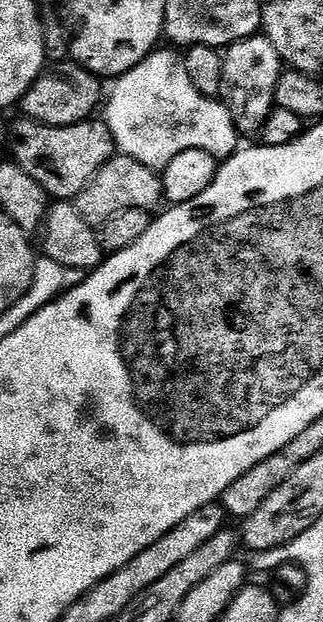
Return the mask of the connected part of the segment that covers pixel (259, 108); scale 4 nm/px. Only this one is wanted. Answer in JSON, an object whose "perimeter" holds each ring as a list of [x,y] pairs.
{"perimeter":[[[255,36],[225,47],[222,63],[224,64],[224,80],[220,95],[222,105],[228,108],[239,135],[261,135],[262,129],[266,127],[266,121],[276,108],[274,97],[276,84],[284,69],[282,58],[265,36]]]}

